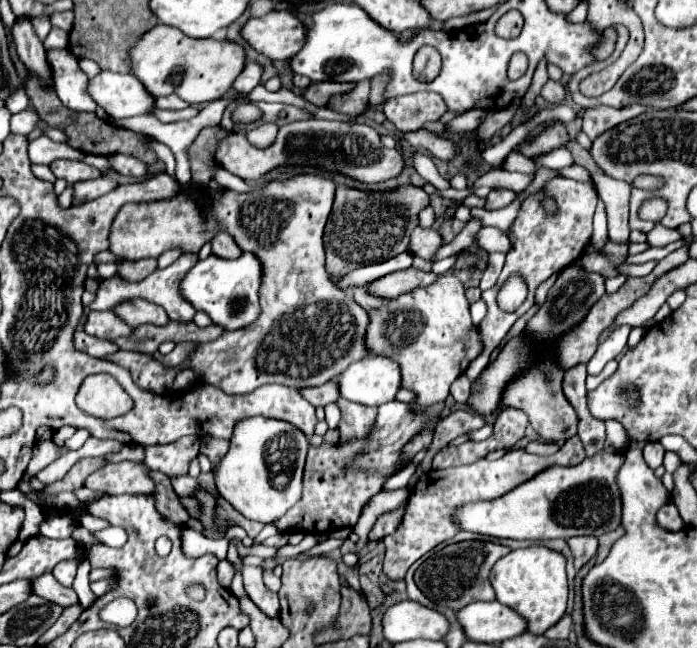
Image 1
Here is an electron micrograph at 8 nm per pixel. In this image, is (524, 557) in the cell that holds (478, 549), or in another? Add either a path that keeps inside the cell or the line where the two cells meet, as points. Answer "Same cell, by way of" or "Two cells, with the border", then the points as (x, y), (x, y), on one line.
Two cells, with the border (496, 599), (495, 589), (490, 581), (491, 570), (503, 556), (512, 551)

